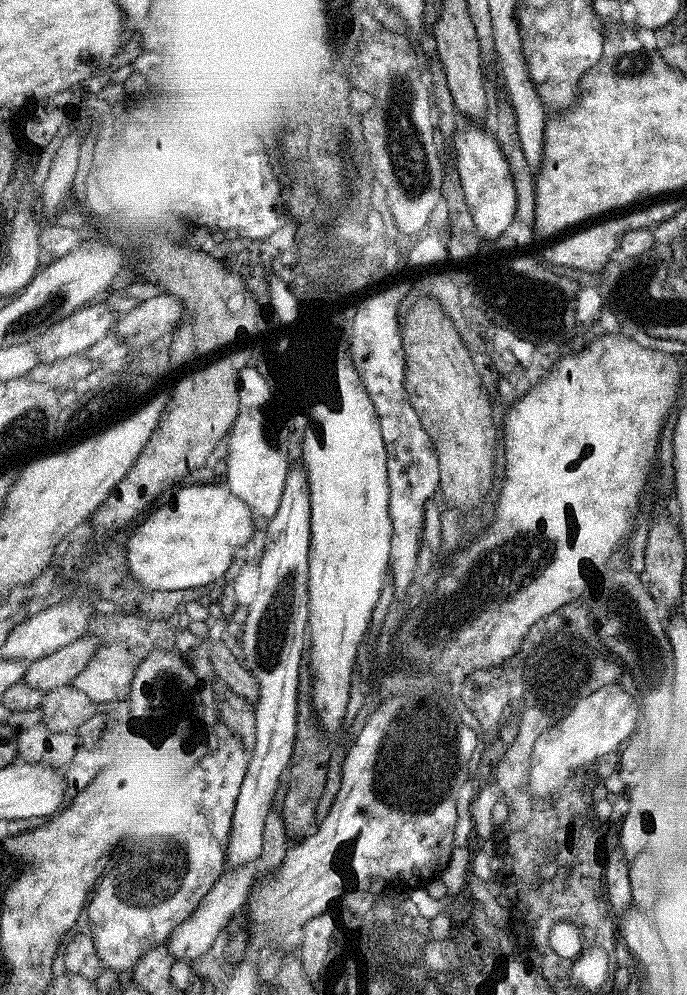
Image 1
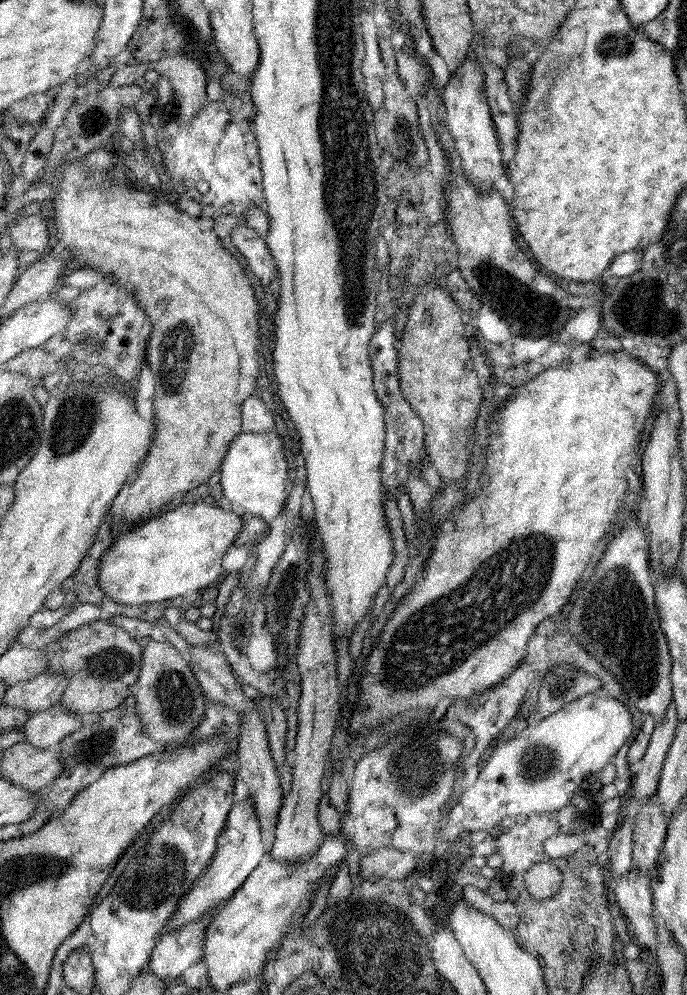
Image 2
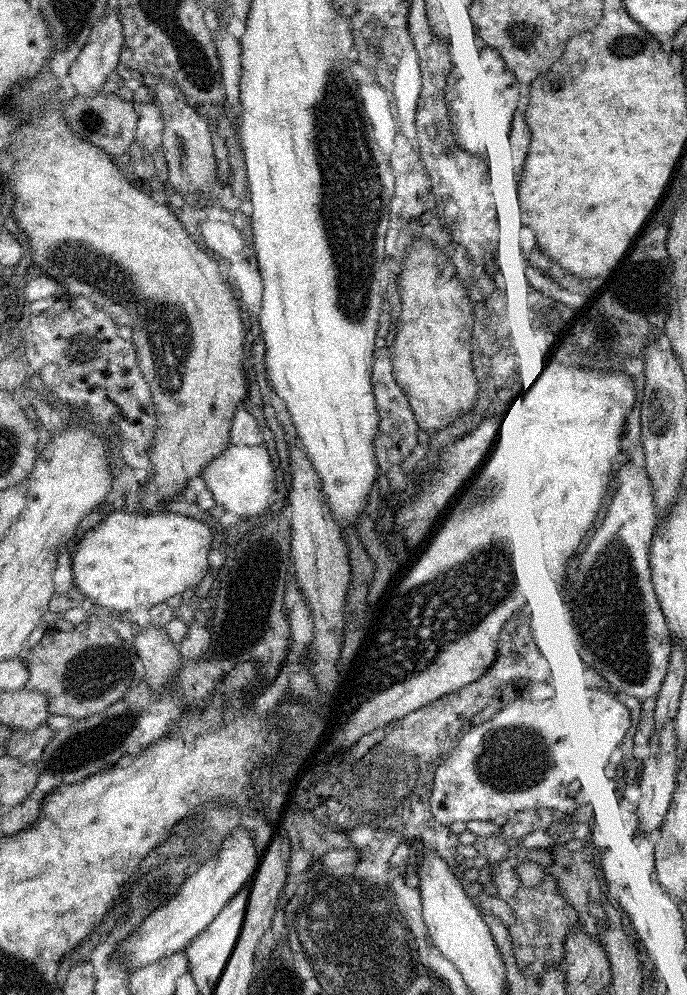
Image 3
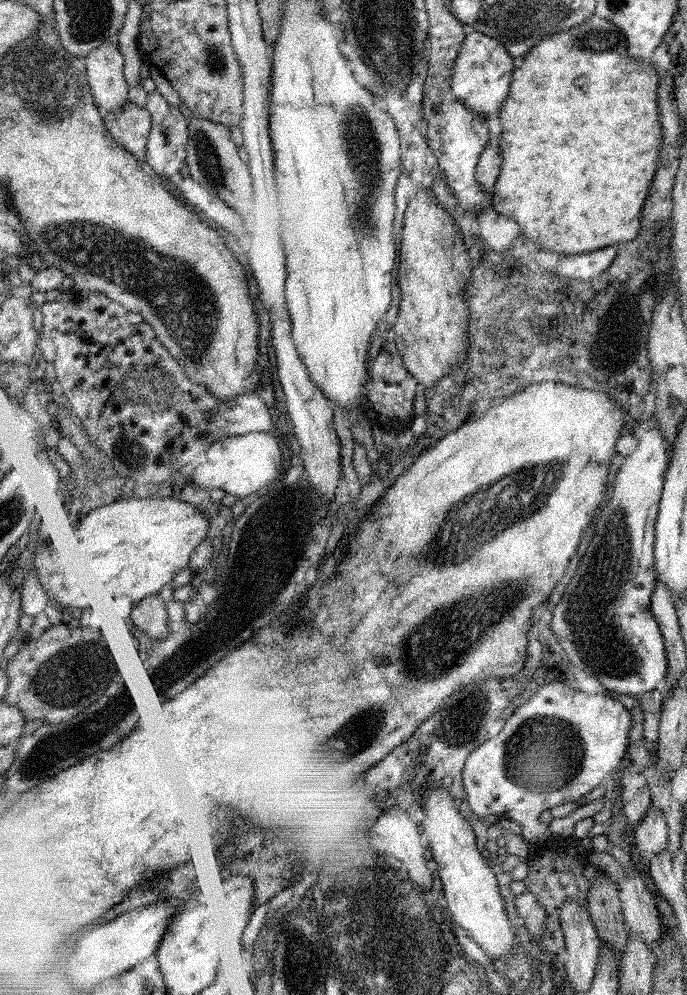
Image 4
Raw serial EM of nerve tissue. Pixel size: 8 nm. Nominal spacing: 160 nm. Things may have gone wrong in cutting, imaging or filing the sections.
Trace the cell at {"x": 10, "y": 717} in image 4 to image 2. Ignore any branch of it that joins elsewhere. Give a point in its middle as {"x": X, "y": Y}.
{"x": 46, "y": 692}

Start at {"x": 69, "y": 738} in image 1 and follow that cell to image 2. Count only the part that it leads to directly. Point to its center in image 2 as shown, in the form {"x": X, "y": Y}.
{"x": 31, "y": 769}

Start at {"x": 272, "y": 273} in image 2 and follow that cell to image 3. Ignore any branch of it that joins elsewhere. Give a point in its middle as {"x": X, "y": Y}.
{"x": 224, "y": 241}

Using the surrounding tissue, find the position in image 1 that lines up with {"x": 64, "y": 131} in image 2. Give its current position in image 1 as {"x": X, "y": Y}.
{"x": 67, "y": 139}

